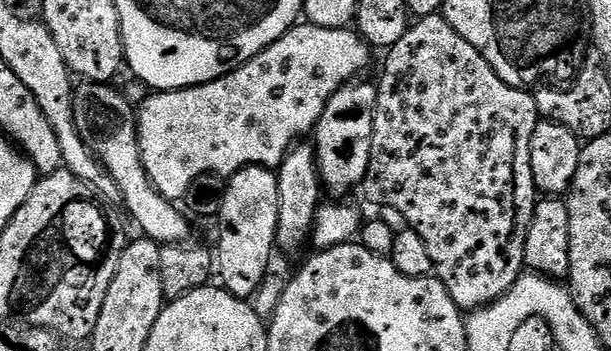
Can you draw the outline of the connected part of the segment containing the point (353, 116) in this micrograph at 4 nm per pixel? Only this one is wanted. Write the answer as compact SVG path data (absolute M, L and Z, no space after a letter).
M358 79L345 85L328 99L324 115L320 115L318 125L312 134L313 144L318 155L318 175L322 179L325 192L335 193L342 199L345 193L357 190L366 180L368 163L372 155L372 131L374 112L378 102L377 84Z

